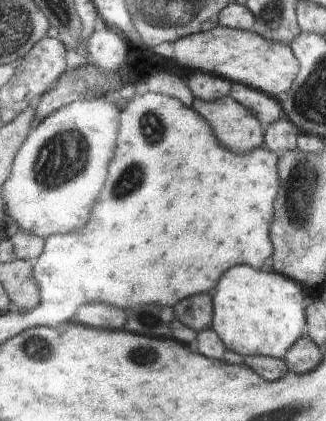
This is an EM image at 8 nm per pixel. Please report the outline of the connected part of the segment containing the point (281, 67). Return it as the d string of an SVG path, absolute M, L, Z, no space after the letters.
M221 24L208 32L201 32L179 39L174 43L174 59L181 66L211 73L257 89L275 98L285 94L299 73L298 58L290 48L277 41L270 41L251 31L237 30Z

